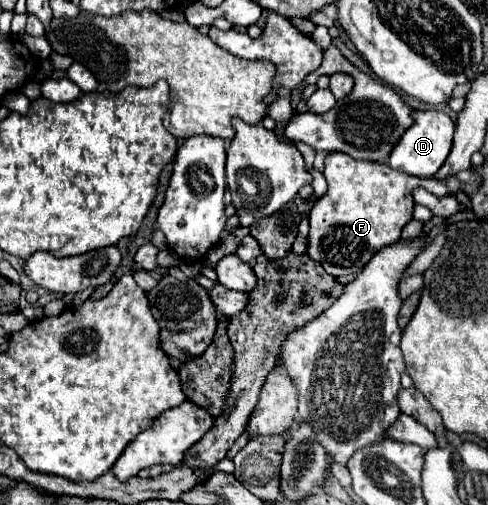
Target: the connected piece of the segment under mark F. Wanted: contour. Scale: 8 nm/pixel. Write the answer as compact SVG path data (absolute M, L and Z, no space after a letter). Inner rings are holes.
M331 152L323 170L329 192L309 214L309 256L335 278L357 274L381 248L401 240L403 226L413 218L413 190L424 187L436 196L451 194L434 178L417 178L393 170L389 164L355 160L349 154Z

